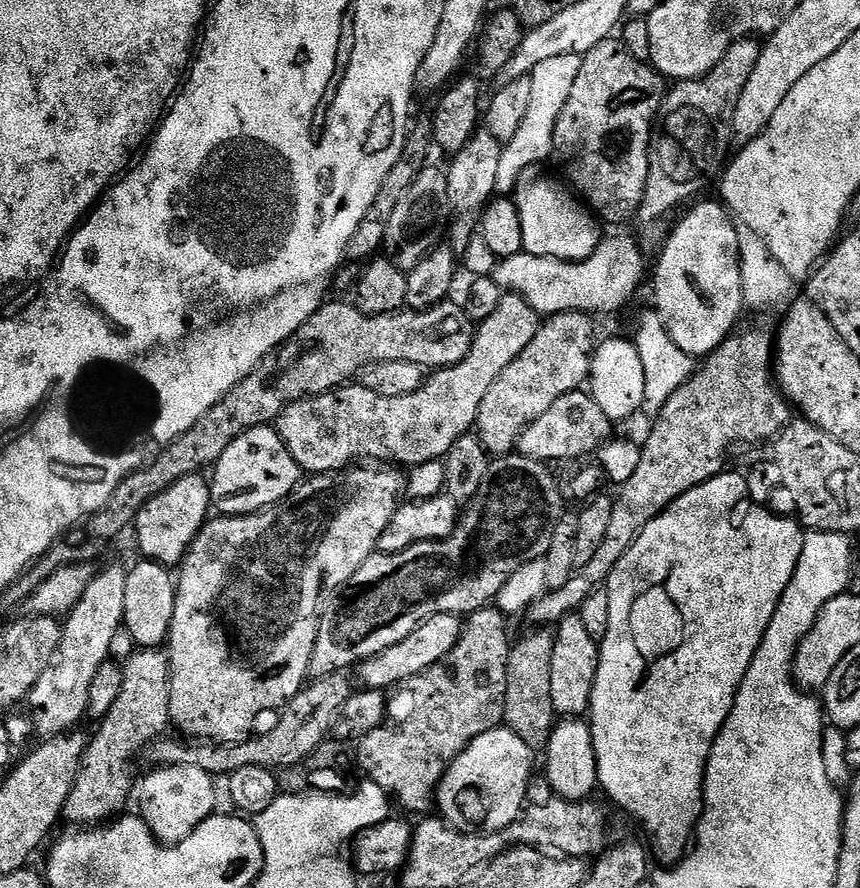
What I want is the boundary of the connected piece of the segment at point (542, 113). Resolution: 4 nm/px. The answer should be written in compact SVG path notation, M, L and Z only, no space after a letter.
M558 54L558 58L546 58L546 62L538 62L533 70L530 107L526 110L526 118L522 121L518 134L514 134L514 138L510 138L510 142L504 145L502 159L498 161L496 191L501 197L511 197L525 172L535 169L535 164L552 156L554 126L558 122L558 114L562 114L562 106L566 106L566 98L570 98L570 89L574 87L574 78L578 78L580 62L581 57L574 54Z

